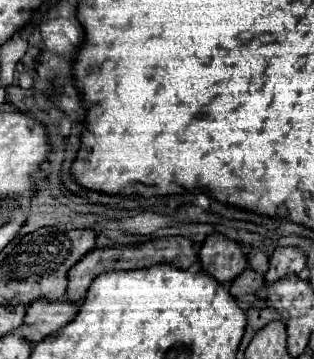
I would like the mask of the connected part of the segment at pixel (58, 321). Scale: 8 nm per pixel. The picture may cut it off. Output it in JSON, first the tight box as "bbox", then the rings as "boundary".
{"bbox":[16,301,78,341],"boundary":[[[34,301],[34,305],[28,305],[24,323],[16,331],[26,339],[30,337],[30,341],[42,341],[70,323],[76,313],[78,305],[70,301]]]}

